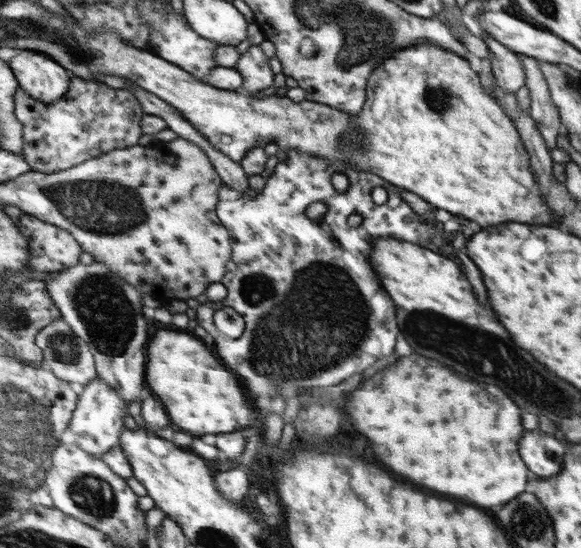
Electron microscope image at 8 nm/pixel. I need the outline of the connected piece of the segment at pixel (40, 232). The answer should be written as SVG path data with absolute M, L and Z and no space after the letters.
M26 213L19 219L30 241L33 269L63 272L80 264L85 250L70 231Z

